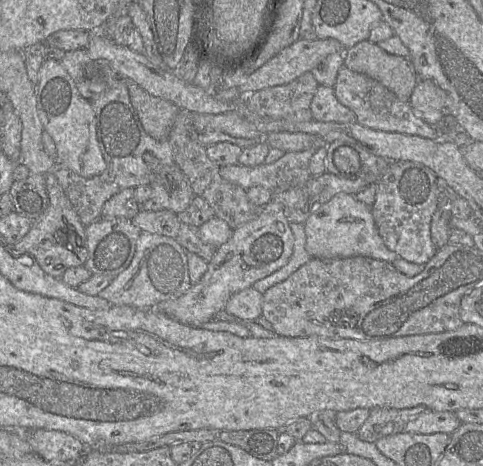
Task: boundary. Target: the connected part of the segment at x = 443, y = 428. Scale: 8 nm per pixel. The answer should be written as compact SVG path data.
M427 410L411 419L404 427L403 432L414 434L452 434L461 421L454 412Z

